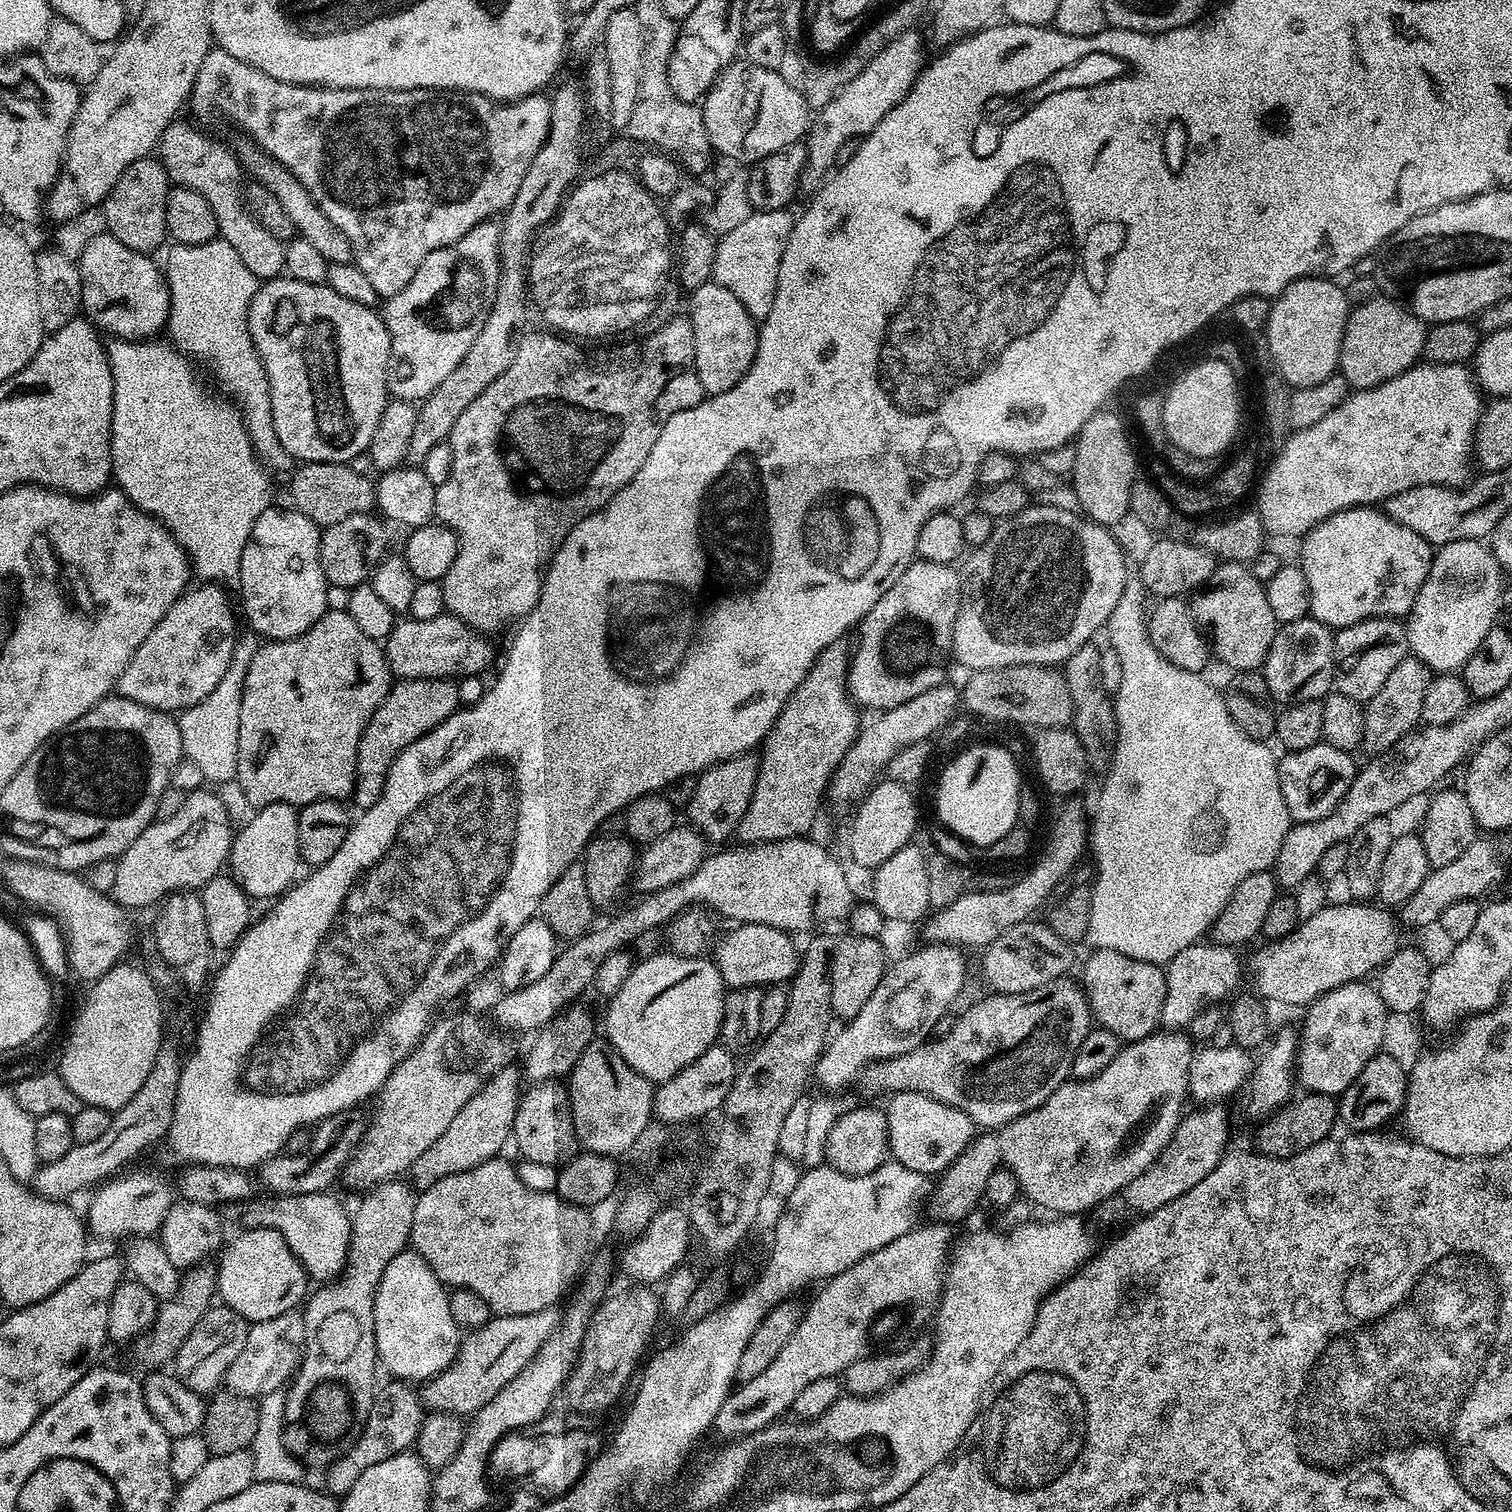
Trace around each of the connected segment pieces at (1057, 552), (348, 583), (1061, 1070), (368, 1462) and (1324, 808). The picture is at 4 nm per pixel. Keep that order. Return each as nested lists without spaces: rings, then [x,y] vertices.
[[[1047,502],[1033,503],[1024,508],[1018,514],[1009,516],[1007,520],[1001,520],[993,527],[990,538],[982,542],[982,546],[975,549],[976,565],[972,568],[972,577],[965,579],[962,584],[962,599],[960,601],[960,613],[956,616],[956,625],[952,631],[951,655],[956,656],[968,667],[968,670],[981,672],[987,668],[1009,668],[1019,664],[1038,664],[1041,666],[1060,666],[1074,654],[1082,645],[1093,639],[1096,631],[1103,629],[1108,623],[1110,614],[1114,612],[1114,606],[1118,606],[1118,598],[1124,593],[1124,582],[1129,579],[1128,564],[1124,561],[1124,552],[1120,544],[1111,536],[1109,529],[1102,524],[1085,518],[1083,515],[1062,510],[1058,506]]]
[[[363,512],[350,514],[350,518],[342,518],[342,522],[334,522],[321,531],[320,565],[324,571],[324,579],[333,589],[351,590],[371,577],[372,571],[389,551],[388,532],[384,527],[386,524],[383,519]]]
[[[1068,979],[1046,982],[1046,986],[1022,994],[988,994],[964,1017],[959,1017],[948,1034],[929,1039],[901,1056],[868,1065],[858,1084],[872,1096],[880,1096],[883,1092],[921,1092],[962,1110],[972,1119],[973,1125],[999,1130],[1017,1120],[1023,1112],[1042,1106],[1042,1102],[1069,1079],[1074,1054],[1078,1046],[1082,1046],[1082,1038],[1086,1038],[1088,1029],[1093,1027],[1092,1012],[1083,987]]]
[[[393,1379],[377,1391],[373,1401],[372,1409],[368,1415],[368,1422],[364,1426],[364,1433],[356,1439],[356,1444],[348,1452],[342,1454],[333,1464],[328,1465],[327,1491],[337,1498],[343,1498],[348,1493],[350,1486],[358,1482],[358,1478],[370,1466],[378,1462],[386,1462],[386,1458],[394,1458],[399,1452],[407,1452],[415,1445],[420,1436],[420,1427],[426,1415],[426,1409],[411,1383],[403,1380]]]
[[[1323,742],[1314,746],[1306,746],[1306,750],[1297,752],[1285,751],[1280,765],[1275,765],[1275,783],[1278,785],[1278,800],[1288,811],[1289,821],[1297,824],[1318,822],[1326,818],[1344,800],[1350,790],[1358,771],[1353,753],[1338,750],[1338,746],[1330,746]]]

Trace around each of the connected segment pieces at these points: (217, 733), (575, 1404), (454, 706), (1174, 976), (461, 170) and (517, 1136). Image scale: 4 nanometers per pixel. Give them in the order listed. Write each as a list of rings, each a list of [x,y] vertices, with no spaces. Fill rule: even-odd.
[[[241,639],[236,645],[230,666],[222,674],[222,682],[202,698],[193,708],[179,713],[180,737],[182,738],[183,759],[189,760],[206,779],[209,785],[220,786],[235,781],[238,770],[238,718],[242,714],[242,690],[246,682],[246,670],[254,658],[258,644],[255,639]]]
[[[632,1286],[629,1292],[620,1292],[613,1300],[605,1299],[592,1313],[592,1322],[588,1325],[584,1346],[580,1349],[580,1359],[573,1364],[572,1372],[560,1387],[559,1403],[564,1403],[572,1412],[604,1412],[623,1394],[628,1379],[637,1375],[645,1359],[644,1351],[656,1332],[656,1323],[662,1320],[660,1297],[652,1291],[648,1286]]]
[[[397,679],[386,694],[386,698],[374,710],[356,751],[356,781],[352,787],[351,803],[363,810],[374,806],[384,789],[386,774],[392,760],[406,746],[418,738],[430,734],[446,718],[450,718],[461,707],[458,698],[458,683],[455,679],[447,680],[402,680]]]
[[[1197,942],[1190,947],[1182,949],[1174,959],[1166,965],[1166,998],[1160,1011],[1160,1024],[1168,1030],[1180,1030],[1187,1026],[1202,1010],[1219,1005],[1219,1000],[1227,1001],[1237,991],[1240,984],[1240,968],[1242,972],[1242,960],[1240,964],[1239,951],[1236,948],[1227,948],[1224,944],[1211,942]]]
[[[218,46],[210,48],[206,58],[198,70],[197,80],[193,84],[190,97],[190,107],[197,116],[195,119],[208,120],[217,112],[228,120],[233,120],[250,139],[259,151],[267,156],[273,156],[279,164],[302,184],[314,198],[314,202],[350,238],[350,246],[354,253],[354,263],[366,274],[377,297],[387,298],[398,294],[410,278],[422,266],[422,258],[430,254],[430,250],[438,250],[442,246],[450,246],[458,242],[474,226],[499,217],[514,202],[514,194],[518,194],[518,186],[522,186],[522,178],[526,178],[526,170],[530,170],[530,162],[534,162],[534,154],[546,142],[546,134],[550,130],[551,99],[547,95],[537,94],[527,96],[515,102],[491,100],[477,92],[441,92],[438,88],[419,88],[418,90],[374,90],[373,88],[321,88],[311,84],[291,84],[278,78],[270,78],[270,74],[262,74],[254,66],[234,58],[234,54],[226,54]]]
[[[546,1080],[542,1084],[532,1084],[529,1089],[529,1092],[527,1089],[520,1097],[520,1105],[514,1118],[511,1139],[514,1144],[516,1140],[516,1148],[521,1152],[519,1155],[523,1159],[530,1162],[540,1162],[542,1167],[557,1167],[565,1164],[578,1152],[578,1141],[572,1121],[572,1103],[568,1097],[568,1089],[563,1083],[554,1080]]]

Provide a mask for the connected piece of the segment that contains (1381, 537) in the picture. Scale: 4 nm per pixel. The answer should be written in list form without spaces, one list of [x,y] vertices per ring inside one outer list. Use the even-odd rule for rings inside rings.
[[[1376,506],[1342,510],[1304,533],[1302,543],[1298,566],[1306,574],[1310,586],[1310,614],[1333,630],[1372,620],[1375,616],[1407,617],[1414,606],[1415,596],[1430,573],[1434,553],[1433,545],[1414,534],[1414,530],[1391,520]]]

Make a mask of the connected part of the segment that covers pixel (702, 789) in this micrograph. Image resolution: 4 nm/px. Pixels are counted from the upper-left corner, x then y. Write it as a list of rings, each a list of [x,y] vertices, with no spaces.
[[[755,751],[743,752],[731,760],[704,769],[696,776],[694,794],[686,809],[687,823],[708,842],[724,840],[728,835],[731,837],[750,806],[759,769],[760,762]]]

